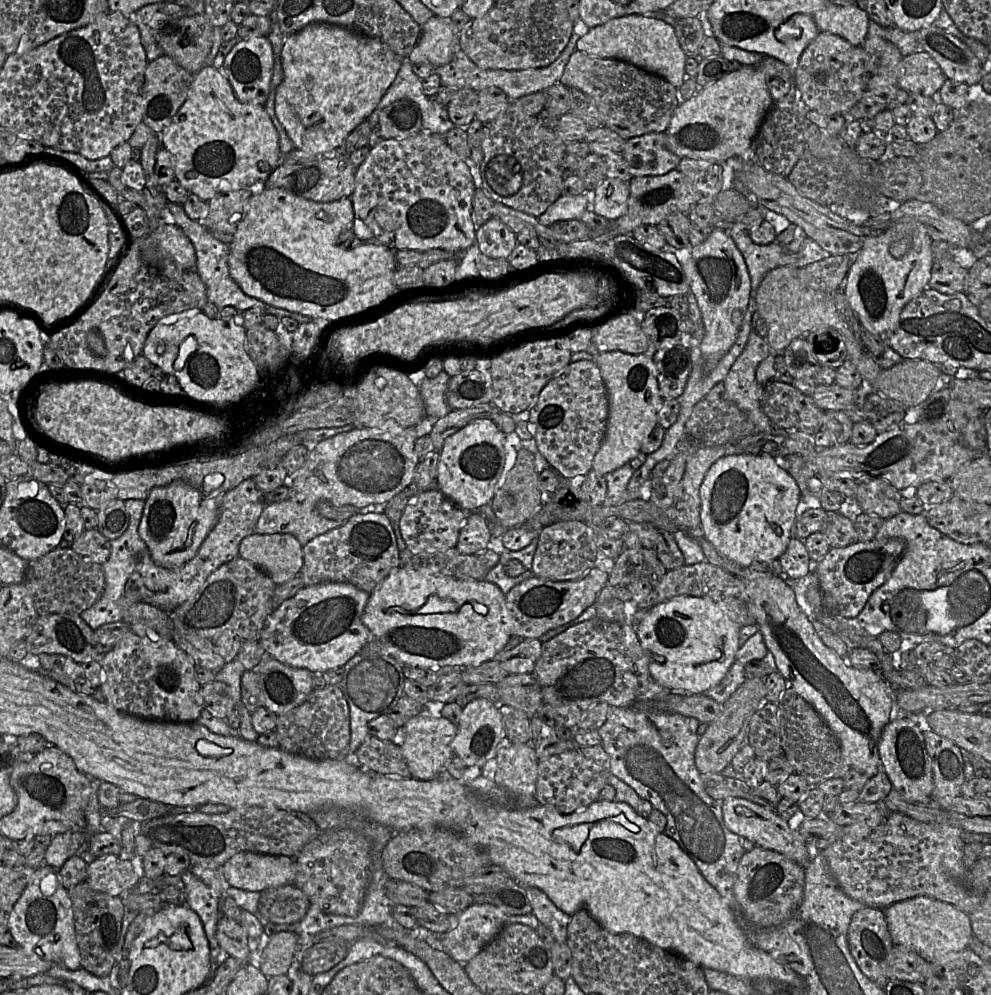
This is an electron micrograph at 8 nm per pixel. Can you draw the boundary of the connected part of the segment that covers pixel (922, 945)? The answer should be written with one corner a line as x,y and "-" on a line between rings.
917,896
894,903
884,910
884,915
894,945
909,948
930,964
967,949
973,936
967,913
929,896

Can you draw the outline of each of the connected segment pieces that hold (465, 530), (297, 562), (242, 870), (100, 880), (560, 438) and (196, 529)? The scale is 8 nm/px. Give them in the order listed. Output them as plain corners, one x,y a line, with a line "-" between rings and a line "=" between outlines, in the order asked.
466,512
456,549
462,554
480,554
491,538
490,526
479,512
=
257,534
245,537
239,545
239,557
268,574
276,586
298,574
303,566
303,546
291,534
=
242,851
221,866
228,883
247,891
264,891
282,885
293,885
294,858
284,855
=
106,855
87,865
85,881
93,890
123,897
130,893
141,876
144,876
142,857
136,855
129,861
122,860
116,855
=
582,360
571,362
541,390
537,402
530,409
529,423
539,452
561,478
570,479
585,476
592,469
594,456
605,436
607,419
608,398
600,370
595,362
=
184,481
153,488
147,499
138,528
140,538
145,542
155,564
174,568
190,561
213,529
221,512
221,499
225,493
221,488
211,493
202,492

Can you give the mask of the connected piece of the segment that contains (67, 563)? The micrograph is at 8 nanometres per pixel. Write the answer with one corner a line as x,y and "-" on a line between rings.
57,547
42,557
28,561
23,584
30,592
39,616
60,613
80,615
102,596
105,577
101,565
85,561
70,547

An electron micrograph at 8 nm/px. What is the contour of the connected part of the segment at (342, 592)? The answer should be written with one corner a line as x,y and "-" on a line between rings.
325,582
305,586
276,607
265,621
259,636
266,655
287,666
304,668
314,674
325,674
338,667
344,667
366,643
374,639
370,630
361,621
369,597
370,593
347,583

